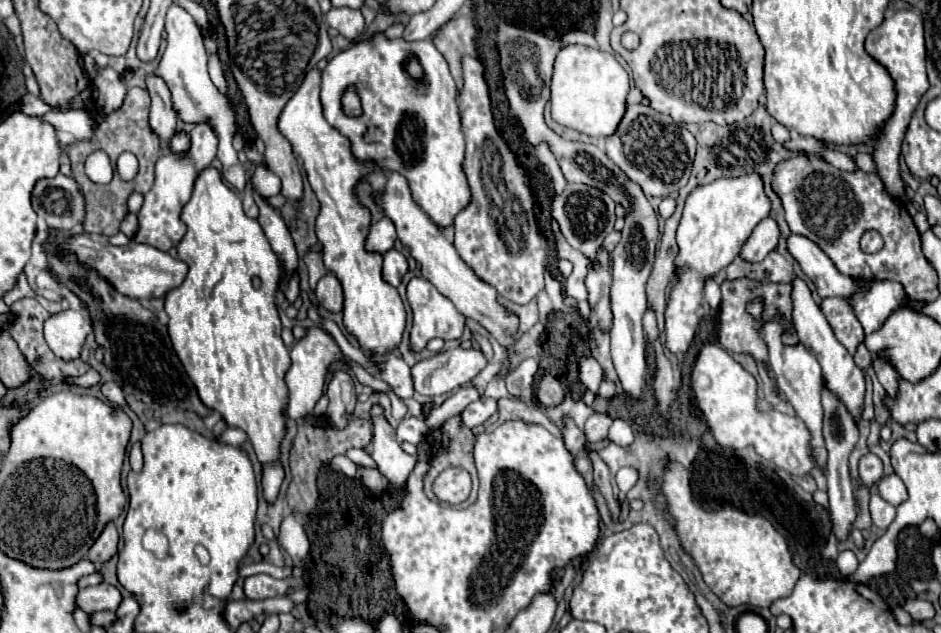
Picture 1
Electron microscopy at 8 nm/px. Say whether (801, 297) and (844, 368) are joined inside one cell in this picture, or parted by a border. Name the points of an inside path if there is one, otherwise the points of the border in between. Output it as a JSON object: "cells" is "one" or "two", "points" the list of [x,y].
{"cells":"one","points":[[828,341]]}

